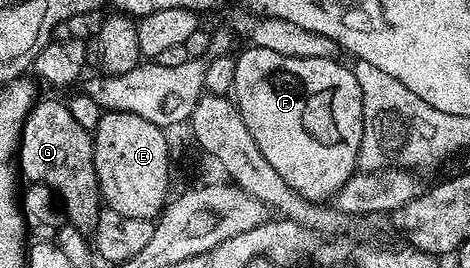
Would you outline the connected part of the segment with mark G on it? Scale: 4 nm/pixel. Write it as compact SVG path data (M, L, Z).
M48 98L32 107L20 133L18 170L29 183L40 182L53 190L64 208L67 225L81 232L95 231L102 199L92 159L92 134L74 120L67 101Z

